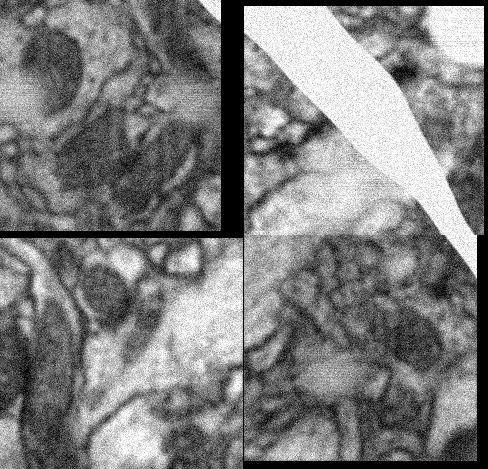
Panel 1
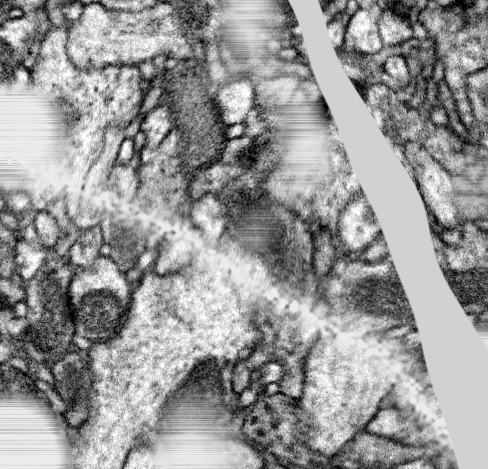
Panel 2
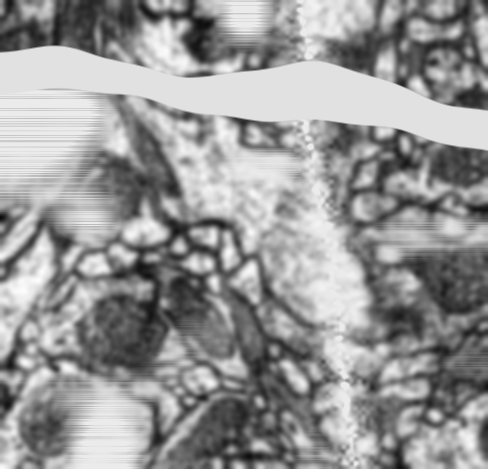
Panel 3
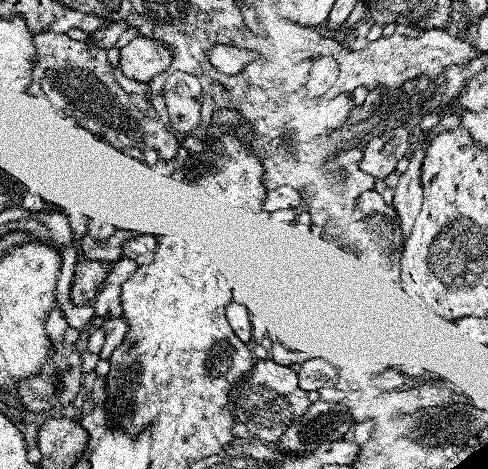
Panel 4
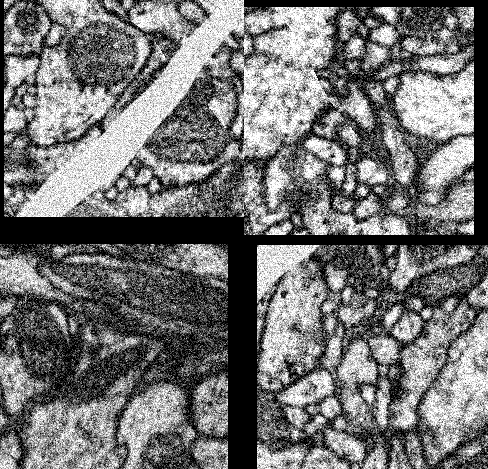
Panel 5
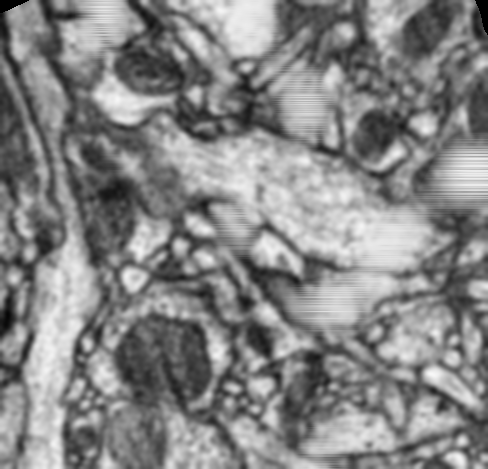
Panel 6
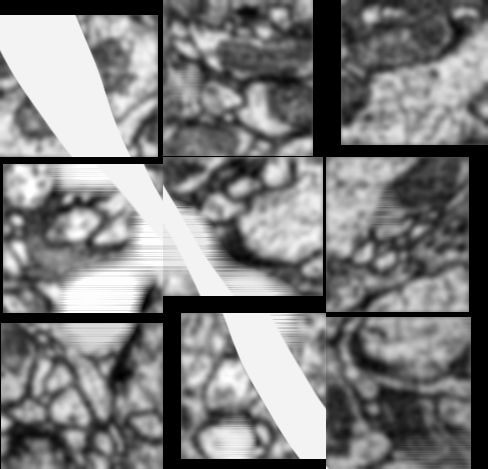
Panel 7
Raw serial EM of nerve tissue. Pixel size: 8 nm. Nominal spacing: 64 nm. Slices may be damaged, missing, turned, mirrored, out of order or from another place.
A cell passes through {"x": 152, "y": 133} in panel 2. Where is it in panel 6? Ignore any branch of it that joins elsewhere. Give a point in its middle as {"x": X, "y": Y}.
{"x": 261, "y": 388}

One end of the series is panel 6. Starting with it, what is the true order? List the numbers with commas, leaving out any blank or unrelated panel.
6, 5, 3, 1, 4, 7, 2

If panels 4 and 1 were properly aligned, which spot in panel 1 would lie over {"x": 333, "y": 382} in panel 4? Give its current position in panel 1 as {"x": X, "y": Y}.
{"x": 70, "y": 212}

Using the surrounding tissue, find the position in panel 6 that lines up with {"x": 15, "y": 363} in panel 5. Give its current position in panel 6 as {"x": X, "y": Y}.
{"x": 134, "y": 246}

